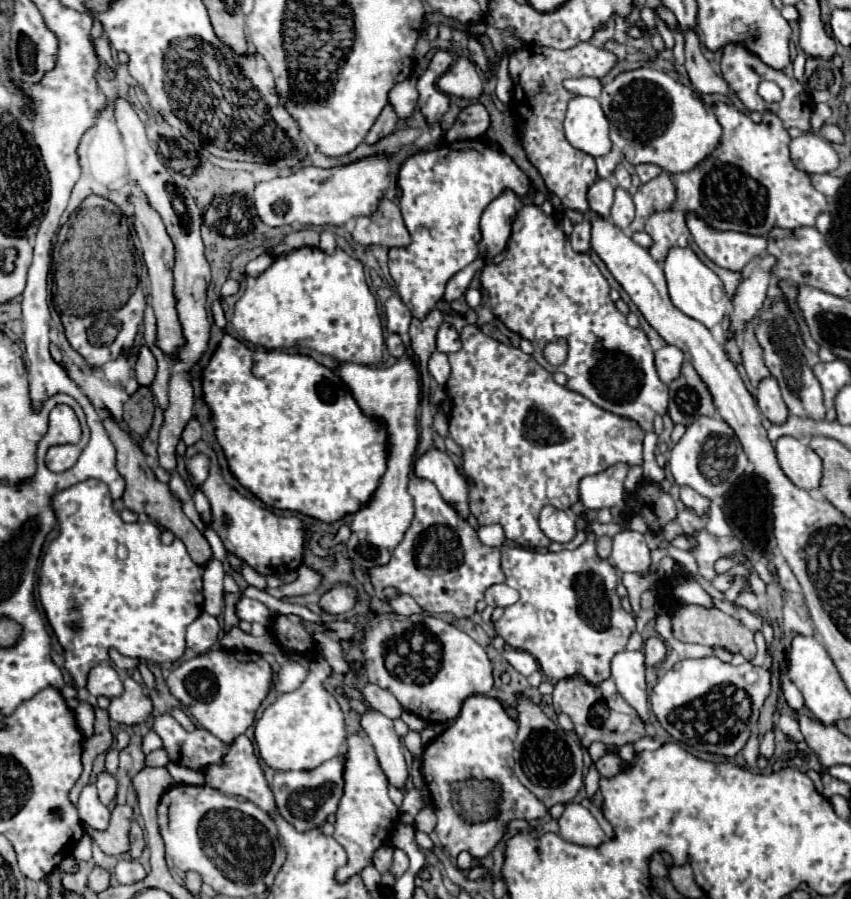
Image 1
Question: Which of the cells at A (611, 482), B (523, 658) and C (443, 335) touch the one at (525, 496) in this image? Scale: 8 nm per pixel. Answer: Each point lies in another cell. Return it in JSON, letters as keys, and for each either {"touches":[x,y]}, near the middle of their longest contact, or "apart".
{"A":{"touches":[598,472]},"B":"apart","C":{"touches":[460,346]}}

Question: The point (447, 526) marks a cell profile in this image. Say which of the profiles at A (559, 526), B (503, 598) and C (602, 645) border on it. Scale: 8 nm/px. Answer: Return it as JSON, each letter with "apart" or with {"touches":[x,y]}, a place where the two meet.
{"A":"apart","B":{"touches":[490,586]},"C":{"touches":[501,567]}}

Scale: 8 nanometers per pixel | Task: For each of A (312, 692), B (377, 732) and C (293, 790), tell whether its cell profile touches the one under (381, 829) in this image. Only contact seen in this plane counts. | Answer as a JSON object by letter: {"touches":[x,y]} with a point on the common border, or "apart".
{"A":{"touches":[345,744]},"B":{"touches":[377,759]},"C":{"touches":[343,783]}}

